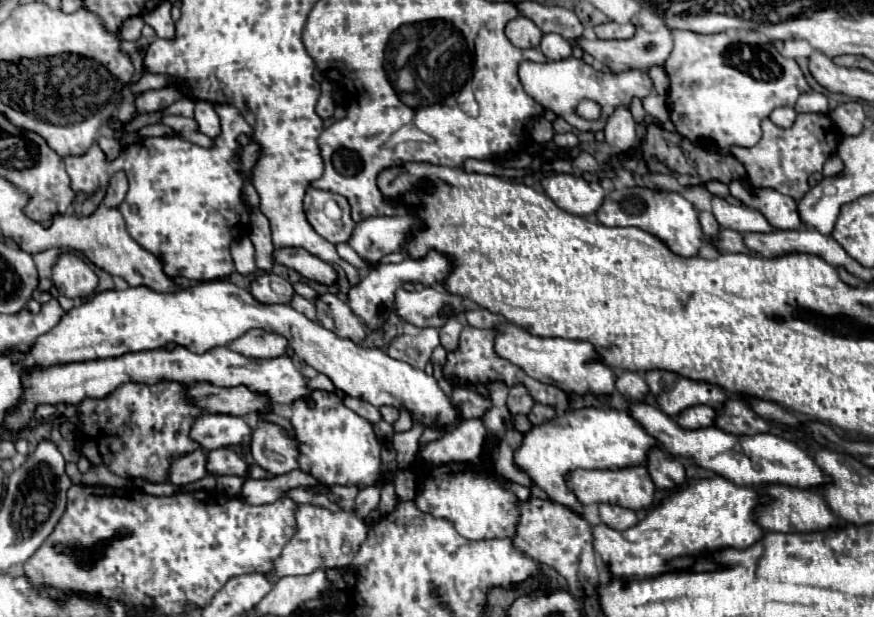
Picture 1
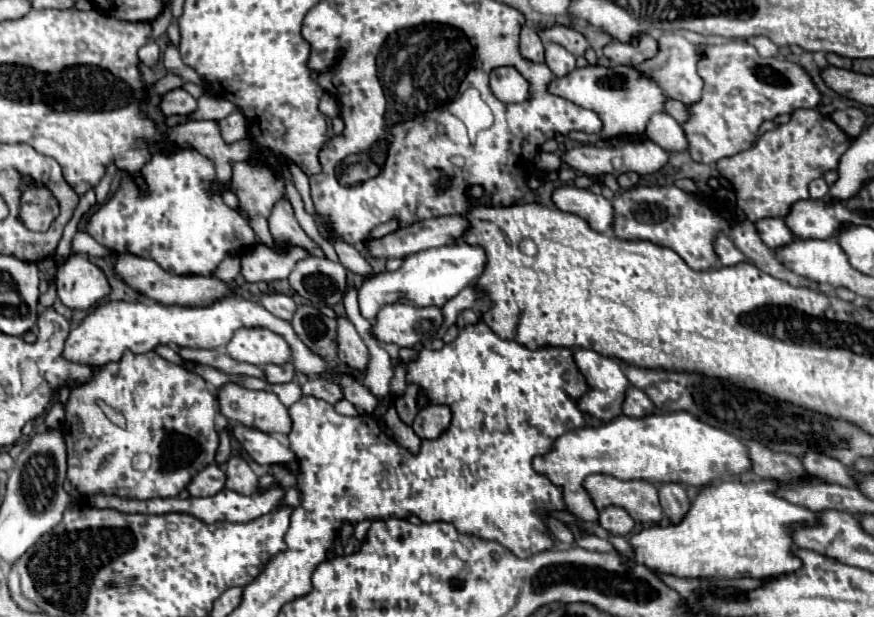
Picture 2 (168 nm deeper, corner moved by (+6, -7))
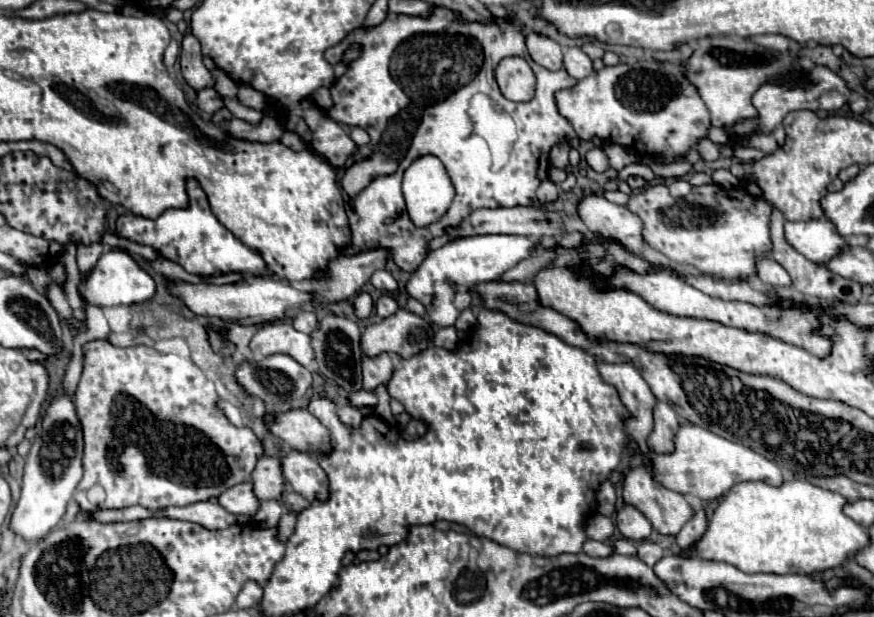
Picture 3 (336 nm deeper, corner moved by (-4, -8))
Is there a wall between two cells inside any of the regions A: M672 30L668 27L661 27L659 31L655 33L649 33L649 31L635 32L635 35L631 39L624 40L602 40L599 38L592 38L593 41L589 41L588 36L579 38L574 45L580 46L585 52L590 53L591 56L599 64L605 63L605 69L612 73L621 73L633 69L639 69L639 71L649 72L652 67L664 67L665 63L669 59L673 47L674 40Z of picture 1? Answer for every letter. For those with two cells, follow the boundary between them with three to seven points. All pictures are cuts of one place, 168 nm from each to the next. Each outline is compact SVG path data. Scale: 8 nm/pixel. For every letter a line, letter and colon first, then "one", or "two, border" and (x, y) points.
A: one

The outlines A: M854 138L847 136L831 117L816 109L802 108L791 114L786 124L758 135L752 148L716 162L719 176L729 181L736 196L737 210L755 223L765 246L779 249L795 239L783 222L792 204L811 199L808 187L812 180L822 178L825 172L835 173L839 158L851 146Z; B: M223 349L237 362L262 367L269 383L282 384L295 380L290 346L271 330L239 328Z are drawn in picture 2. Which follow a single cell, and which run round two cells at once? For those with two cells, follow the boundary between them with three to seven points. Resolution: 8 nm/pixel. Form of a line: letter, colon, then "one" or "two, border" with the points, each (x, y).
A: two, border (782, 218), (775, 216), (761, 217), (755, 223)
B: two, border (290, 361), (275, 363), (261, 366)

